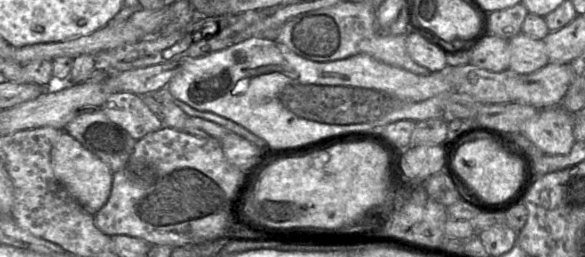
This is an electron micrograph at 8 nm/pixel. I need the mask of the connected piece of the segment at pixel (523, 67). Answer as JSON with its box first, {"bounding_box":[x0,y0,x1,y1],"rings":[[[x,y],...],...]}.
{"bounding_box":[509,33,549,74],"rings":[[[519,33],[509,40],[509,70],[517,74],[536,72],[549,64],[543,40]]]}

